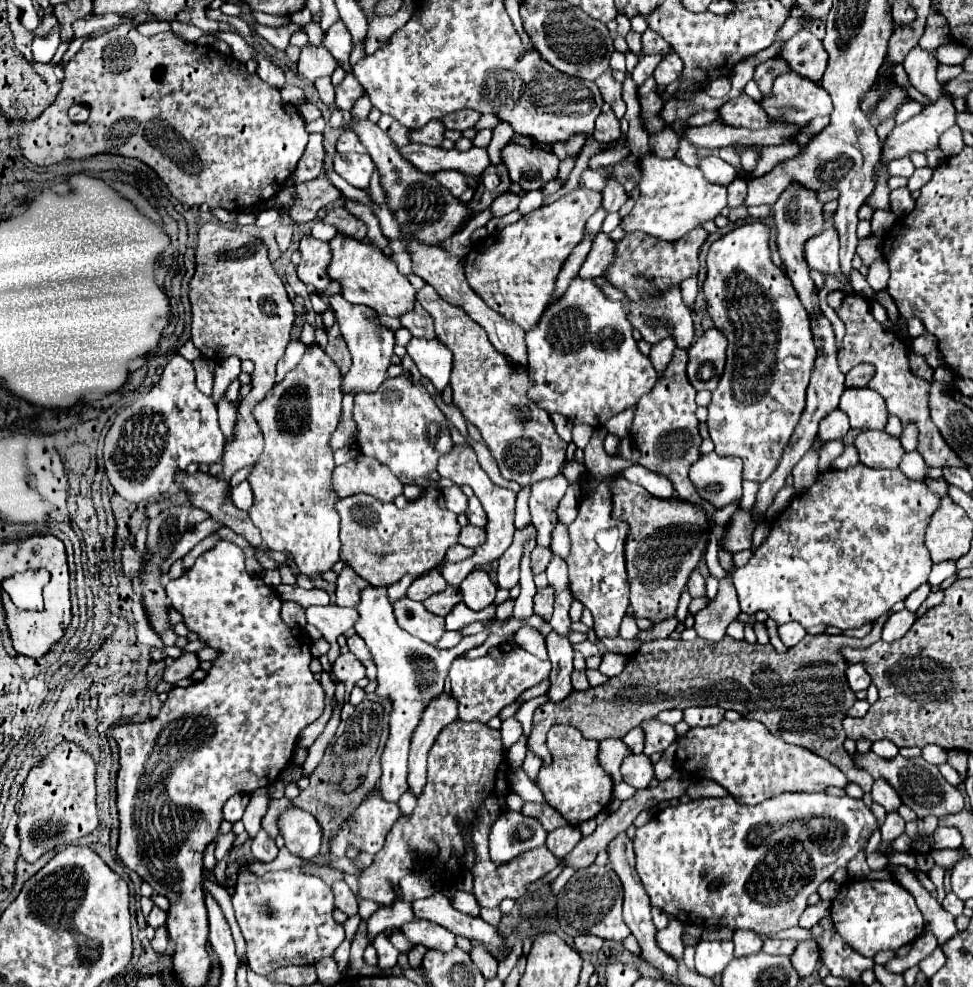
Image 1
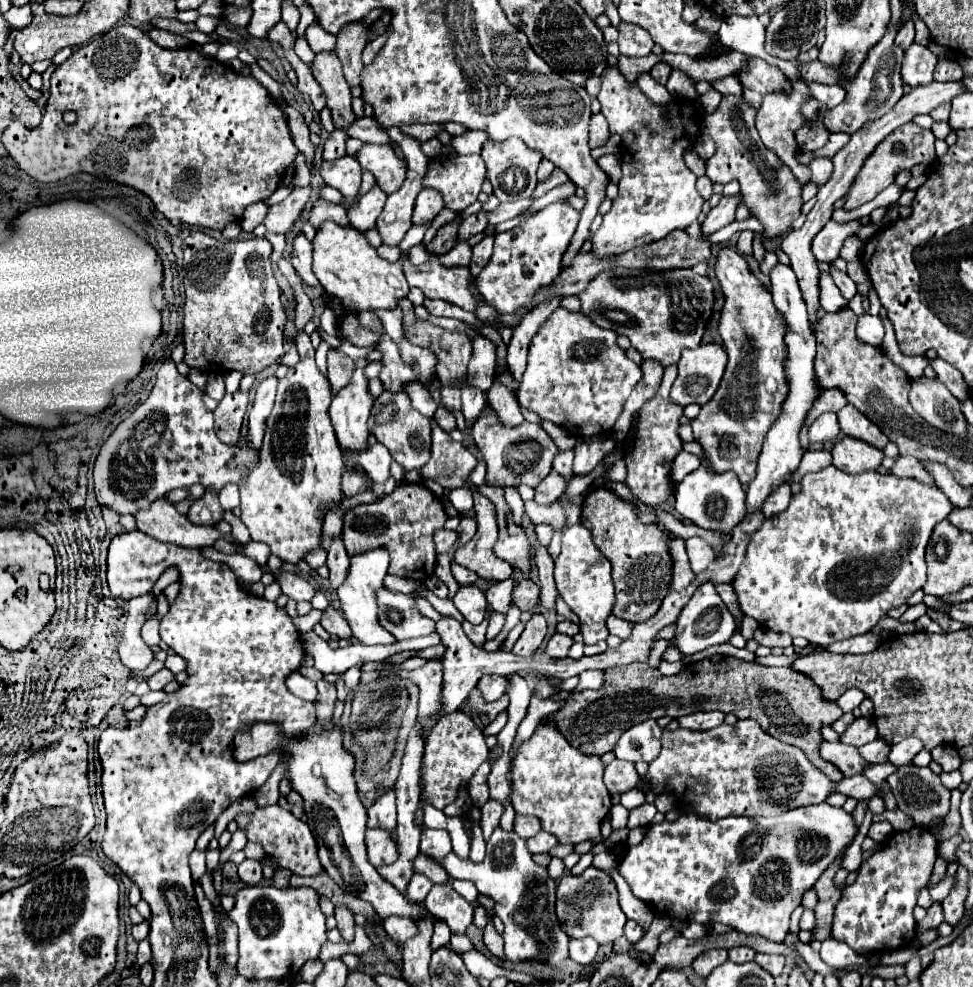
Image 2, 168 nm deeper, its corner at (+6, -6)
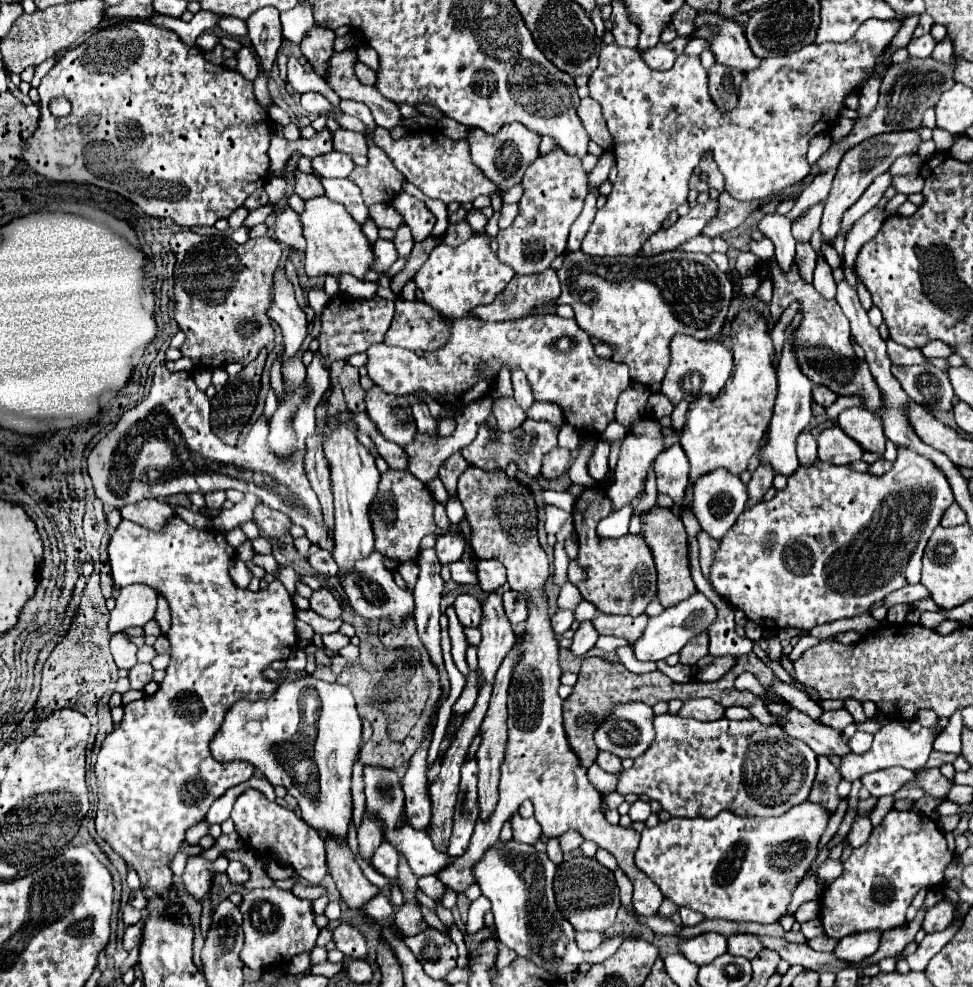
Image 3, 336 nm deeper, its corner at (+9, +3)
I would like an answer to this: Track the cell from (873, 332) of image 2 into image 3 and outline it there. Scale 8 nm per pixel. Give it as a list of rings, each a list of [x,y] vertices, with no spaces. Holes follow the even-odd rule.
[[[891,338],[886,340],[887,352],[893,364],[906,366],[926,362],[924,355],[919,349],[910,349],[896,342]]]

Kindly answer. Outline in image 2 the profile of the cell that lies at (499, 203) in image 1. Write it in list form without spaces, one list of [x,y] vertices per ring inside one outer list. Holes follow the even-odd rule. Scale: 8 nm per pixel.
[[[478,211],[478,213],[472,213],[470,217],[466,217],[458,229],[458,239],[466,241],[468,237],[476,235],[476,233],[482,233],[484,229],[488,227],[488,211]]]

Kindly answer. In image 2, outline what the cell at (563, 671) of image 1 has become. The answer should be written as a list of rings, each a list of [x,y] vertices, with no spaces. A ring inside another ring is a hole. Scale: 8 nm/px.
[[[554,633],[554,635],[550,637],[550,641],[546,643],[544,653],[550,655],[550,657],[560,657],[560,659],[562,659],[562,657],[568,655],[568,649],[570,649],[572,643],[574,643],[572,637],[562,635],[562,633]]]

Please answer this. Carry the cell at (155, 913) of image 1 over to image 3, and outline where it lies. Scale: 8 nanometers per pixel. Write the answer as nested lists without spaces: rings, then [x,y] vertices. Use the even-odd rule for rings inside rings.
[[[129,926],[129,928],[125,930],[125,936],[123,936],[123,946],[125,946],[125,950],[133,950],[133,946],[135,946],[139,940],[141,940],[141,928]]]

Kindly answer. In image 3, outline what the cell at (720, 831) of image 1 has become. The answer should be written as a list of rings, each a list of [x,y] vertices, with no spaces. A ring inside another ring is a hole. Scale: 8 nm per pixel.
[[[813,802],[799,804],[797,808],[791,808],[777,818],[739,818],[731,812],[721,812],[709,820],[671,818],[667,822],[659,822],[655,828],[645,828],[641,832],[635,864],[661,888],[663,896],[673,900],[677,906],[701,912],[705,918],[773,924],[783,916],[795,886],[807,874],[827,822],[829,814],[825,808]]]

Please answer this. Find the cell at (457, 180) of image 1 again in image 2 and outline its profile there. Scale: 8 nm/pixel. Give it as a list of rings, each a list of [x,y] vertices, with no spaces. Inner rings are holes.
[[[422,189],[420,195],[416,197],[412,221],[414,221],[414,223],[430,221],[430,219],[434,219],[442,209],[444,209],[444,201],[442,201],[440,193],[436,193],[436,189]]]

